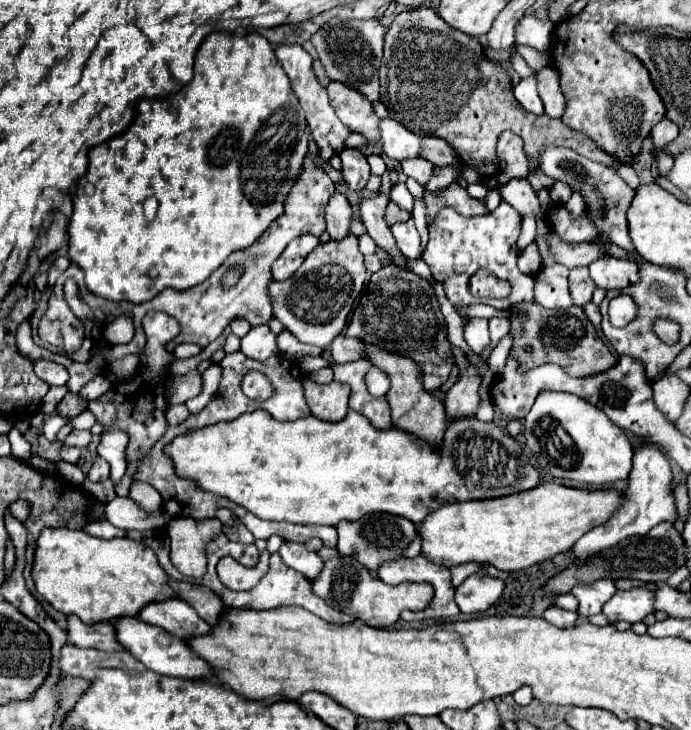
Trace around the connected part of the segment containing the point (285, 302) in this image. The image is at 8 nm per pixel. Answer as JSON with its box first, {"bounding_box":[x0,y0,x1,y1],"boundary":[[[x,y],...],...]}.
{"bounding_box":[270,233,364,349],"boundary":[[[352,233],[340,243],[320,243],[288,281],[274,281],[270,285],[274,317],[278,317],[282,325],[302,343],[326,349],[342,333],[348,313],[364,287],[364,281],[364,255],[358,251],[358,239]]]}

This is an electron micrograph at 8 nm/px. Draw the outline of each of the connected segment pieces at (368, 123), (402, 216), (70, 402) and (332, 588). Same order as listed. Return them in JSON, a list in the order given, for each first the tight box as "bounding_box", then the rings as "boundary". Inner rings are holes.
[{"bounding_box":[326,81,380,143],"boundary":[[[330,81],[326,89],[328,89],[330,103],[336,115],[340,117],[340,121],[352,131],[362,133],[366,137],[366,143],[378,143],[380,117],[374,113],[372,101],[368,101],[362,93],[356,93],[356,89],[340,81]]]},{"bounding_box":[386,203,412,225],"boundary":[[[388,203],[388,207],[386,207],[386,221],[388,221],[388,225],[394,225],[394,223],[398,223],[398,221],[408,221],[412,215],[410,215],[410,211],[404,211],[404,209],[400,209],[396,203]]]},{"bounding_box":[58,393,86,417],"boundary":[[[66,393],[64,399],[58,405],[58,415],[62,417],[76,417],[86,409],[86,399],[80,397],[78,393]]]},{"bounding_box":[312,557,434,627],"boundary":[[[332,557],[324,561],[320,577],[312,581],[312,591],[322,597],[330,607],[352,615],[370,627],[390,627],[398,621],[404,609],[420,611],[430,603],[434,595],[432,587],[426,583],[402,583],[396,587],[386,585],[376,575],[368,573],[354,557]]]}]

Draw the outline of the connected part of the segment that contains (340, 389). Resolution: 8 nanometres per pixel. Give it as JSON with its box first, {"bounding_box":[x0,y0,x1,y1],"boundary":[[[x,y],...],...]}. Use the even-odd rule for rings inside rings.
{"bounding_box":[304,379,350,421],"boundary":[[[304,379],[304,391],[314,417],[322,421],[340,421],[348,413],[350,385],[332,381],[328,385],[318,385],[310,379]]]}

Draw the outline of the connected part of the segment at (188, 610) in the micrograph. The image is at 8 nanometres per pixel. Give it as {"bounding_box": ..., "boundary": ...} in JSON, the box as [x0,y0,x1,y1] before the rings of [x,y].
{"bounding_box":[140,597,210,639],"boundary":[[[178,597],[152,601],[140,611],[140,619],[150,625],[160,625],[164,631],[180,639],[190,639],[210,631],[210,625],[186,601]]]}

